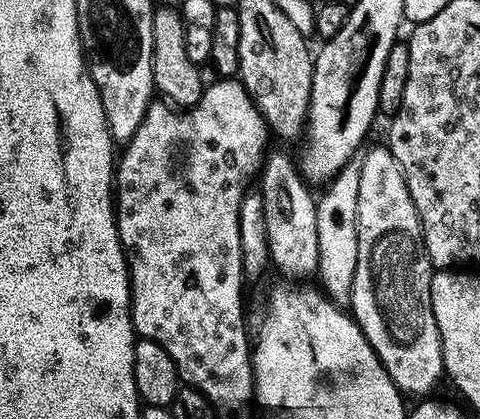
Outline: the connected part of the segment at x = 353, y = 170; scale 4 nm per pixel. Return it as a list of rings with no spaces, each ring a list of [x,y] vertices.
[[[348,164],[326,183],[327,190],[317,198],[317,240],[319,241],[318,285],[337,306],[346,307],[351,301],[353,272],[357,268],[357,184],[358,165]]]

